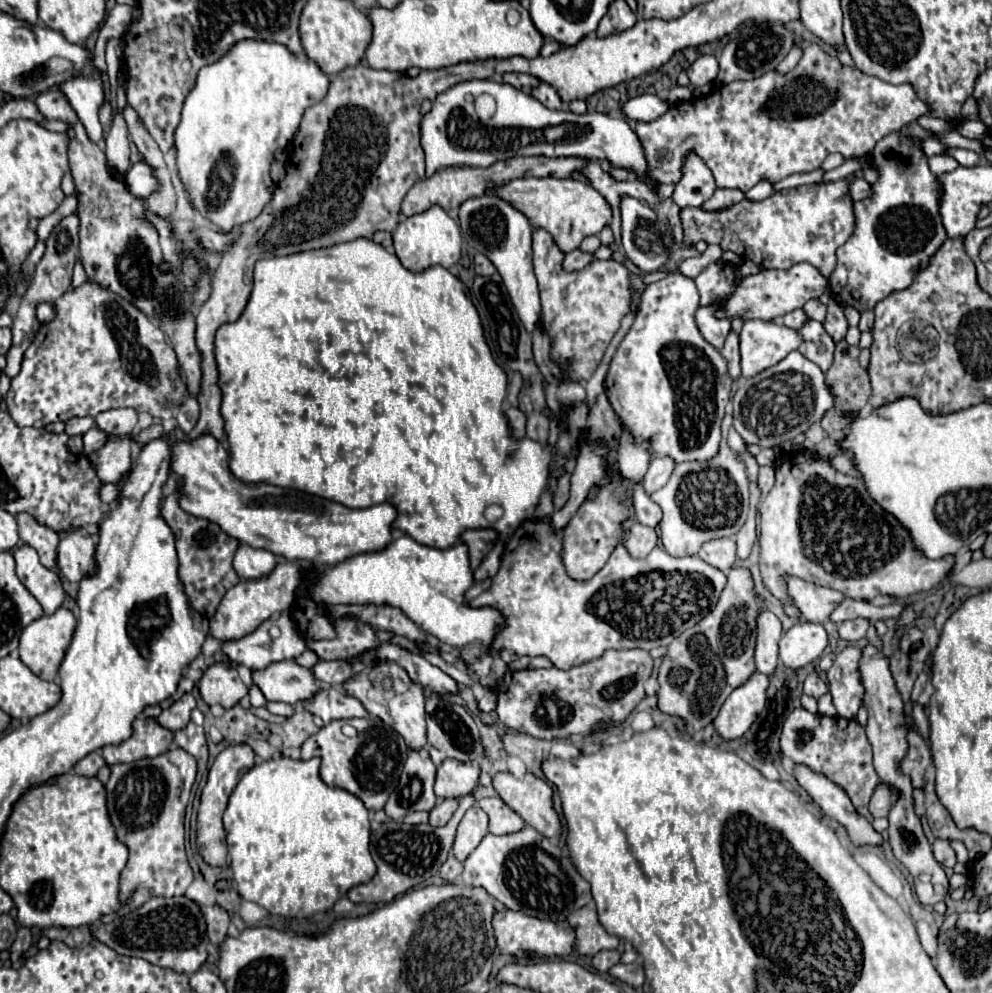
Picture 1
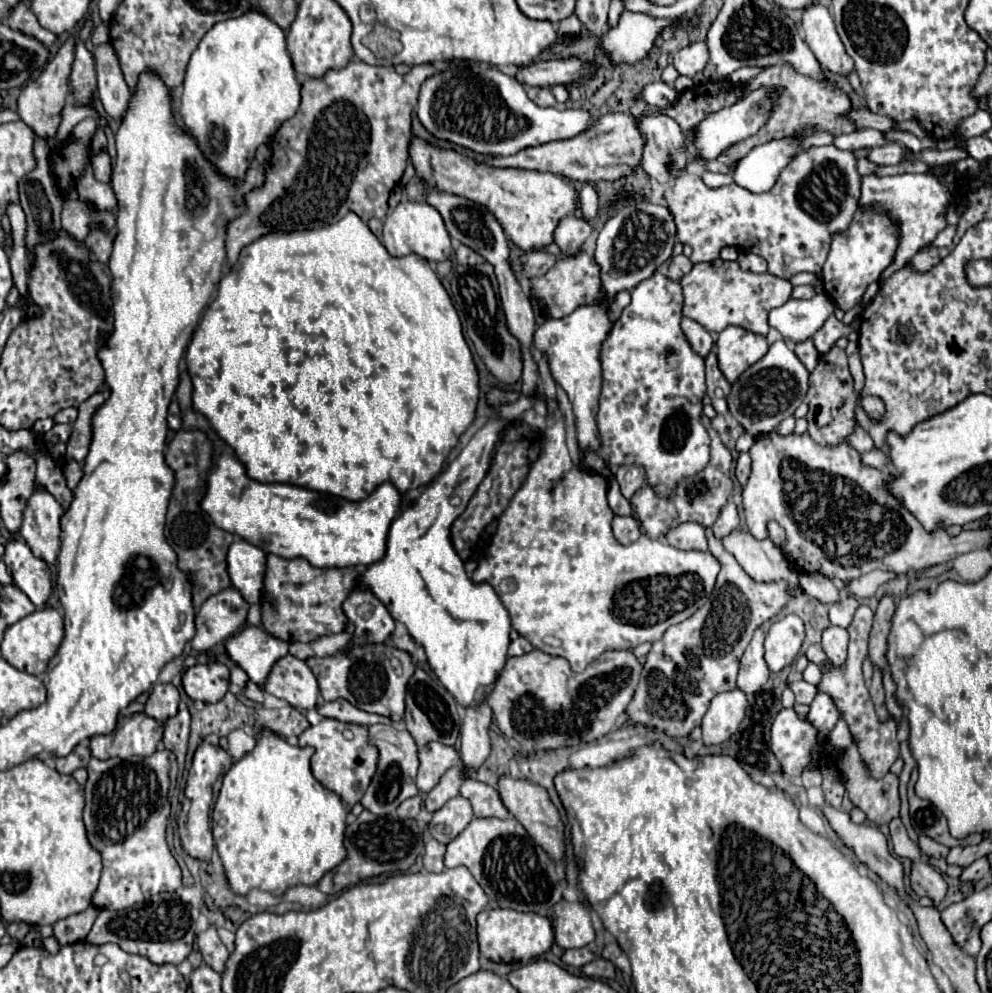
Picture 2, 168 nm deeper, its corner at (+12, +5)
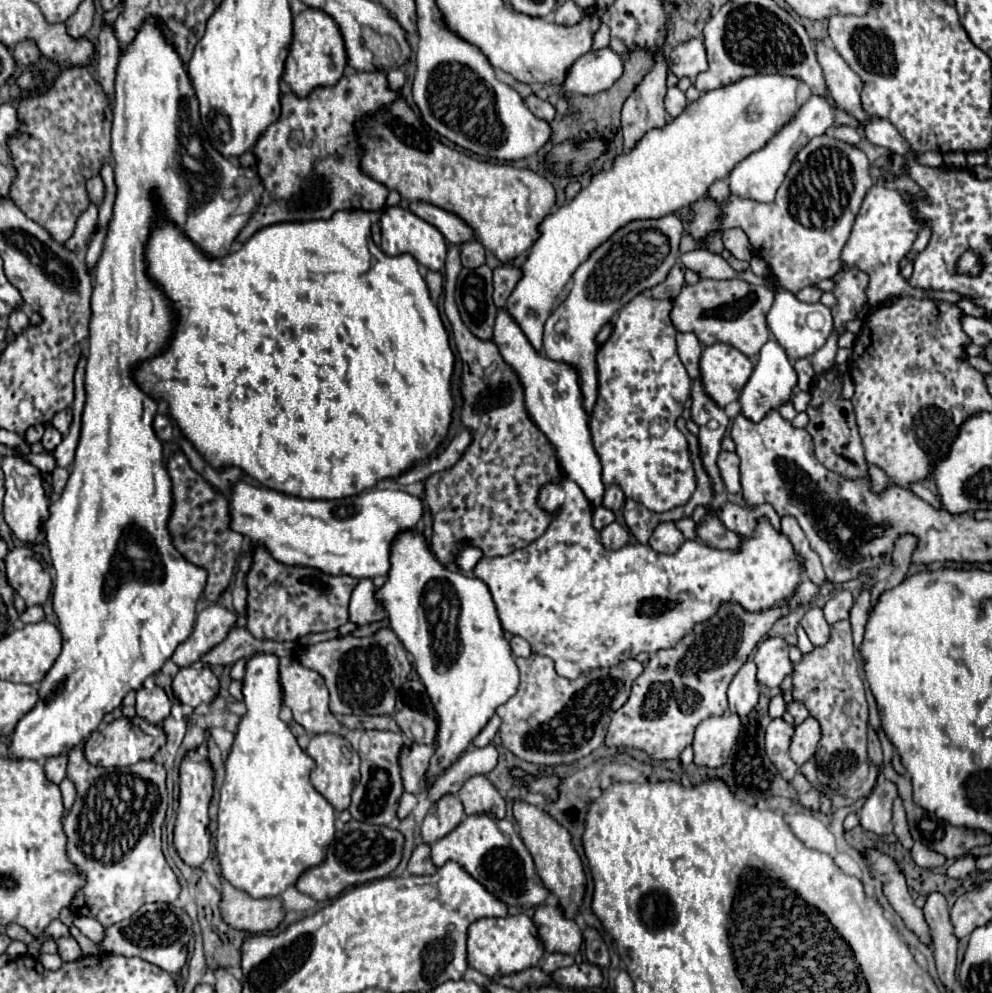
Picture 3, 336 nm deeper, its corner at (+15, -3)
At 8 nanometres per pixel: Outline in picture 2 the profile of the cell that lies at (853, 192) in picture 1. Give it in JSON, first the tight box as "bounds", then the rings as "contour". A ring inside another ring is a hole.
{"bounds":[860,174,956,284],"contour":[[[896,174],[896,176],[864,176],[862,178],[862,196],[860,204],[864,208],[870,208],[878,204],[878,210],[884,212],[892,222],[898,224],[898,248],[892,264],[882,272],[880,284],[890,278],[896,270],[904,268],[912,256],[930,244],[940,230],[946,228],[946,206],[952,200],[952,190],[950,184],[956,182],[956,174],[946,174],[944,184],[936,176],[926,176],[926,174]]]}

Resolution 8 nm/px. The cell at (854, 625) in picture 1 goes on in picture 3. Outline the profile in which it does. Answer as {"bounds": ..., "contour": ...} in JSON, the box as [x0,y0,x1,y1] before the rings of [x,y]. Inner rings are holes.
{"bounds":[823,590,853,626],"contour":[[[843,590],[839,594],[835,594],[823,608],[825,612],[825,620],[829,626],[833,626],[837,620],[849,620],[849,612],[853,608],[853,596],[851,592]]]}

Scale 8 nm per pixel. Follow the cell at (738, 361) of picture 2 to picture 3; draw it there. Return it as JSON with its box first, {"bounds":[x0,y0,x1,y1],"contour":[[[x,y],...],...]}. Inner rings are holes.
{"bounds":[701,344,753,406],"contour":[[[713,344],[703,348],[701,378],[705,392],[719,404],[727,406],[737,400],[753,372],[753,360],[731,344]]]}

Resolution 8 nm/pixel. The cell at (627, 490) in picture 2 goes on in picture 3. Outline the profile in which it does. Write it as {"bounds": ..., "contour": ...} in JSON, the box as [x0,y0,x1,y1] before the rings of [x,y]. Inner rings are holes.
{"bounds":[603,484,625,512],"contour":[[[611,484],[611,486],[605,490],[603,506],[611,508],[613,512],[617,512],[623,504],[625,504],[625,494],[621,492],[621,486],[619,486],[619,484]]]}

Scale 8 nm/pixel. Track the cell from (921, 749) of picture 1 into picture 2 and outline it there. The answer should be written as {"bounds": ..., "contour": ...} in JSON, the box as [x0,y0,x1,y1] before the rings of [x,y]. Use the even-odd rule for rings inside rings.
{"bounds":[818,606,898,778],"contour":[[[860,606],[852,618],[852,624],[848,626],[848,634],[850,634],[850,642],[848,642],[848,658],[842,666],[834,666],[832,662],[822,664],[822,680],[818,684],[818,690],[828,694],[832,698],[832,702],[836,704],[840,718],[846,720],[848,730],[852,734],[854,744],[858,746],[858,752],[870,772],[872,778],[882,778],[888,774],[892,762],[898,758],[898,740],[896,740],[896,728],[898,724],[890,718],[888,724],[882,724],[876,718],[874,712],[874,704],[868,696],[868,688],[864,684],[862,678],[862,662],[868,654],[868,634],[872,628],[872,618],[874,612],[868,606]]]}

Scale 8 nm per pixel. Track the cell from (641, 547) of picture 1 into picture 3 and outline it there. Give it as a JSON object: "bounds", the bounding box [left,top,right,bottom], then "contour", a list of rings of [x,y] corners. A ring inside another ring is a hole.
{"bounds":[601,522,629,550],"contour":[[[613,522],[601,530],[601,542],[609,550],[619,550],[629,542],[629,532],[621,524]]]}

